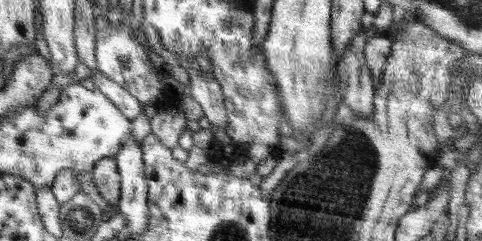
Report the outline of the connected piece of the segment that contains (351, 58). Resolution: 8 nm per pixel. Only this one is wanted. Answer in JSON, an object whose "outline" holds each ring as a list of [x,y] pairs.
{"outline":[[[362,30],[351,39],[351,45],[343,53],[341,66],[345,69],[348,86],[345,89],[343,102],[350,107],[353,115],[369,119],[373,115],[375,87],[365,63],[363,48],[367,37]]]}

